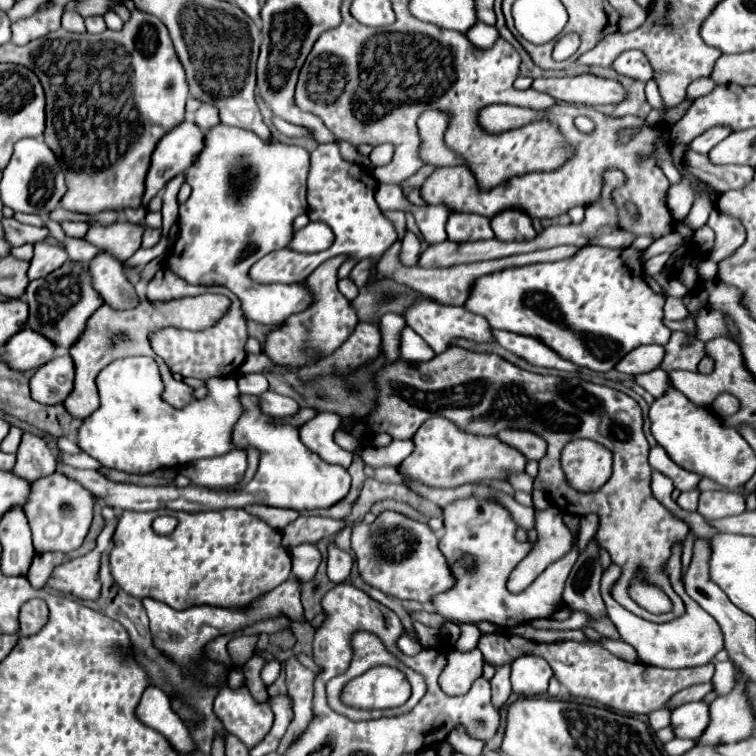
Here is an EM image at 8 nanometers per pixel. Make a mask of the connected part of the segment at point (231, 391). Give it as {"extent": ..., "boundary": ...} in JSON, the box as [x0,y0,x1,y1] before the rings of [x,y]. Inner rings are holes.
{"extent":[78,357,242,473],"boundary":[[[150,357],[116,359],[100,373],[96,383],[100,391],[100,407],[82,421],[82,427],[78,431],[78,445],[84,453],[98,459],[104,467],[112,467],[124,473],[148,473],[154,469],[180,467],[196,459],[218,457],[234,449],[230,431],[242,413],[242,405],[238,401],[240,391],[234,377],[212,377],[212,381],[206,381],[206,397],[192,401],[192,405],[186,405],[182,409],[174,409],[162,401],[160,395],[164,385],[158,365]]]}

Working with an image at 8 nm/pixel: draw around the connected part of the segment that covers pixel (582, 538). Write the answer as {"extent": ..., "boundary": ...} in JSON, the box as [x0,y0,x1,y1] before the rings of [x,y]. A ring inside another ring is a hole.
{"extent":[578,515,598,553],"boundary":[[[584,515],[584,517],[580,517],[578,553],[580,553],[580,549],[584,549],[584,545],[588,545],[588,541],[592,541],[596,529],[598,529],[598,517],[594,517],[594,515]]]}

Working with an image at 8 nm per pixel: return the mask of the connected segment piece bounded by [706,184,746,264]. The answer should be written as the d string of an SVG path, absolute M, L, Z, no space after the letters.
M706 184L706 192L713 202L713 208L706 224L715 232L714 247L709 257L717 264L728 259L728 255L736 253L736 249L740 249L746 239L746 231L739 220L730 217L718 207L717 199L721 193L709 184Z

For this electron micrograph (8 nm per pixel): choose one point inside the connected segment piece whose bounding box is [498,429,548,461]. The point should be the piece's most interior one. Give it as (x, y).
(531, 446)

